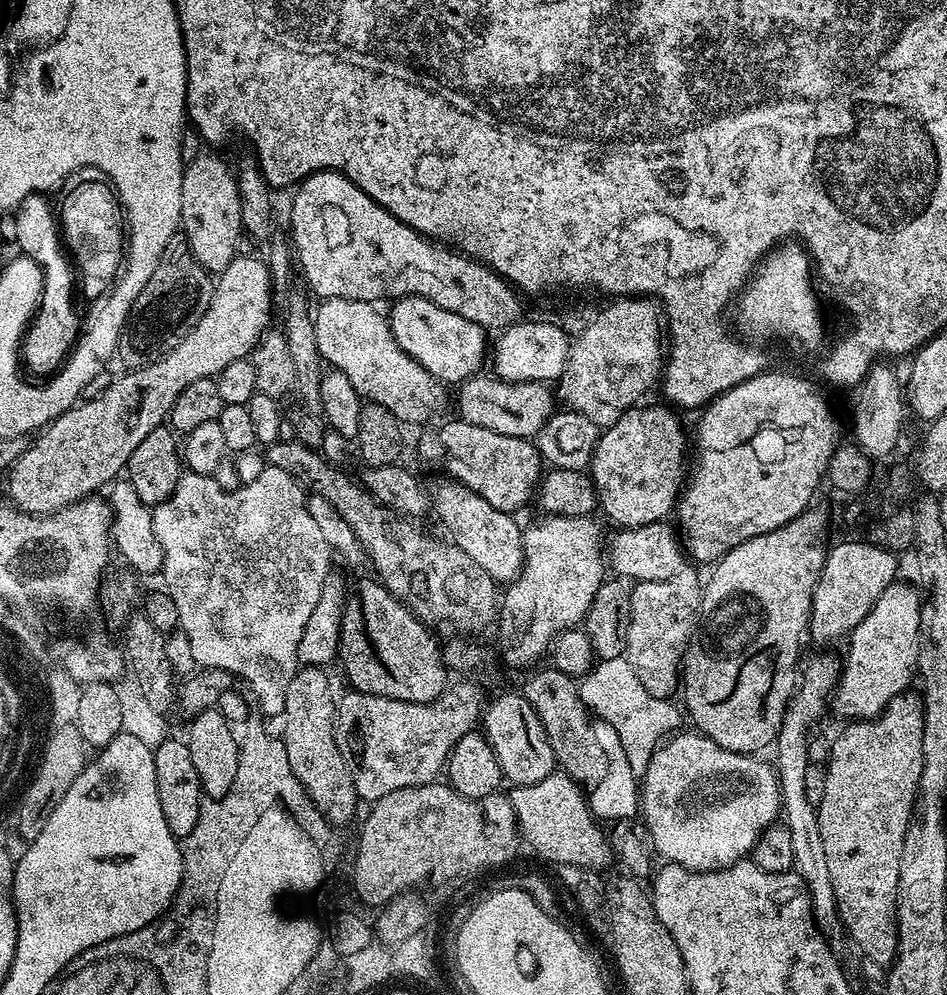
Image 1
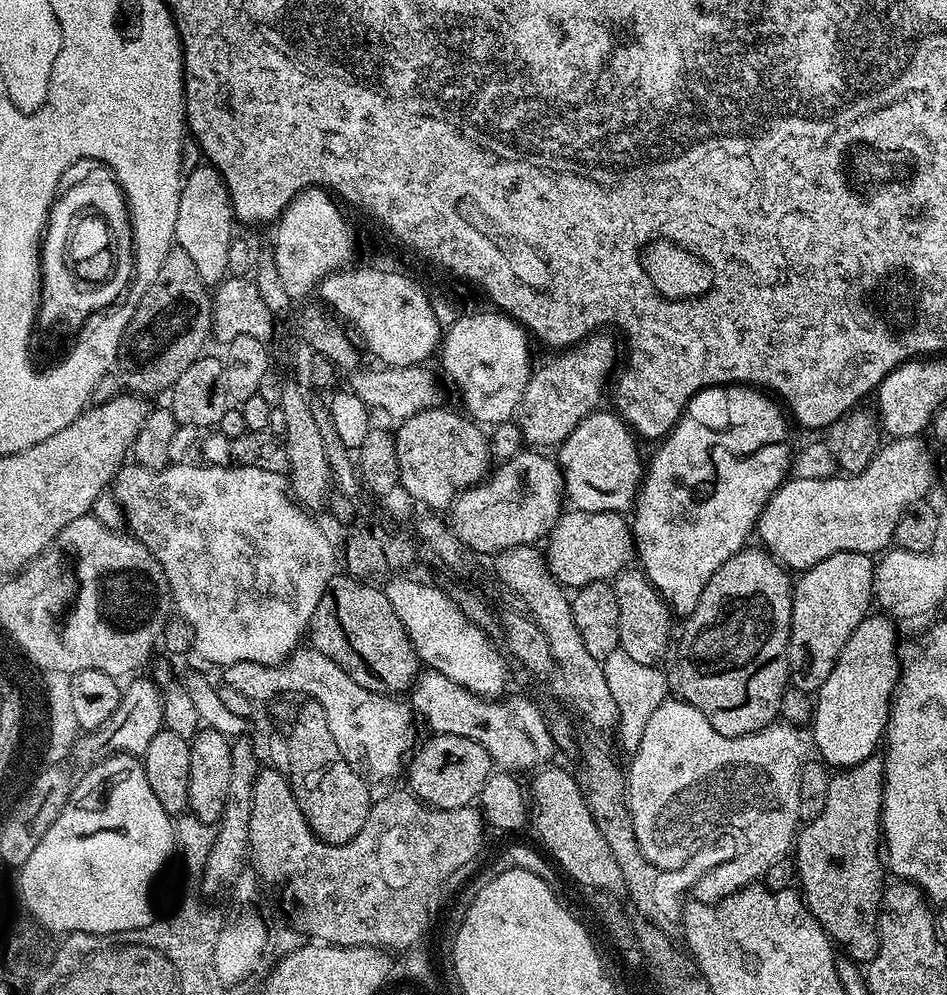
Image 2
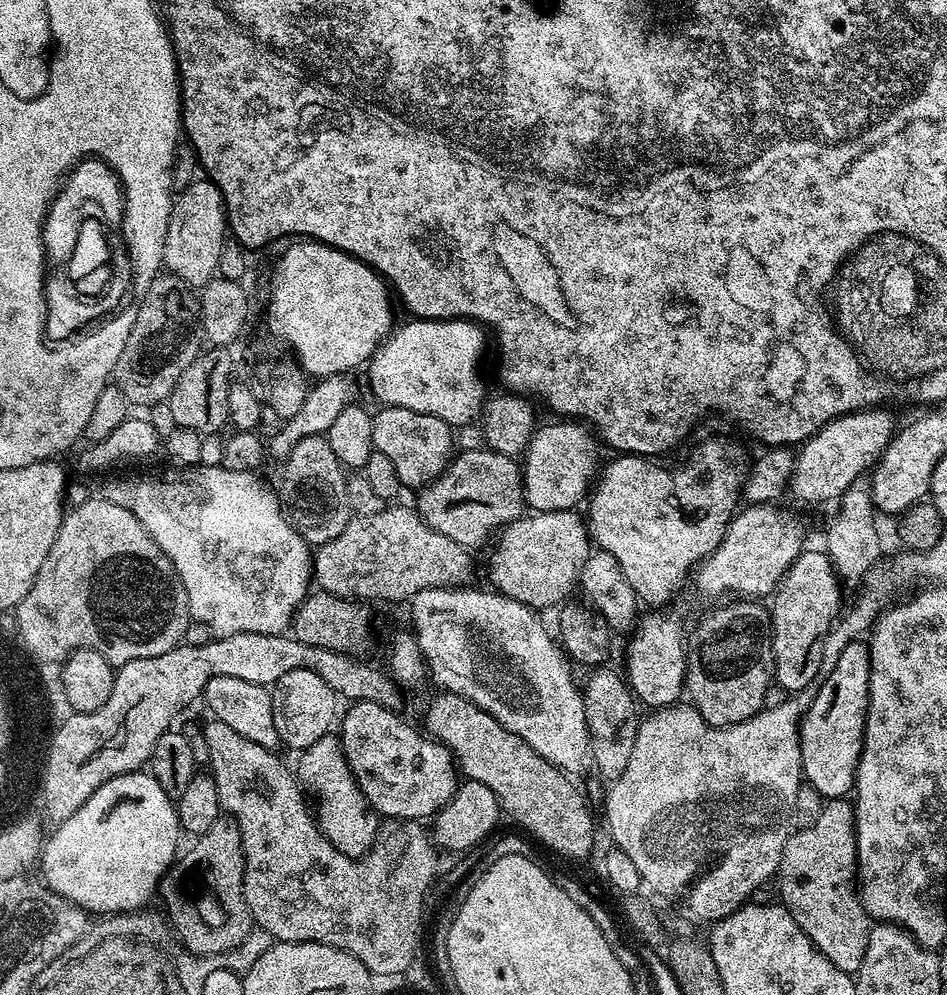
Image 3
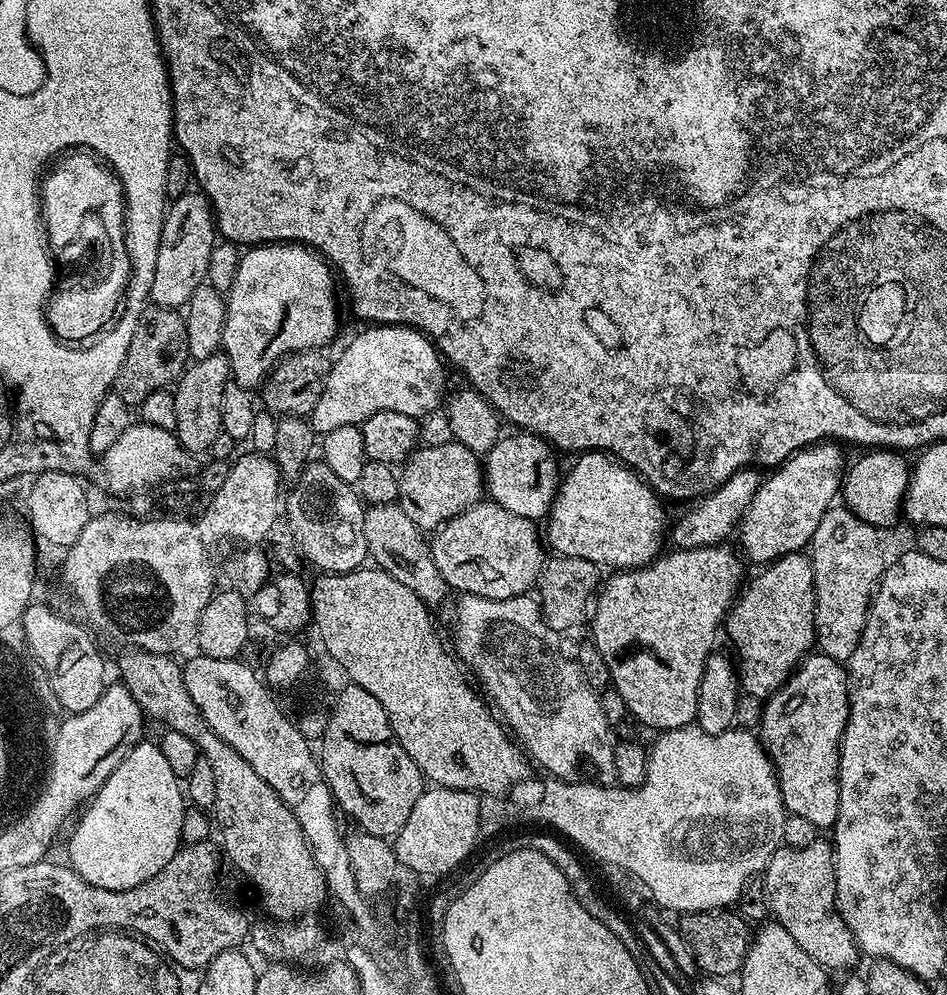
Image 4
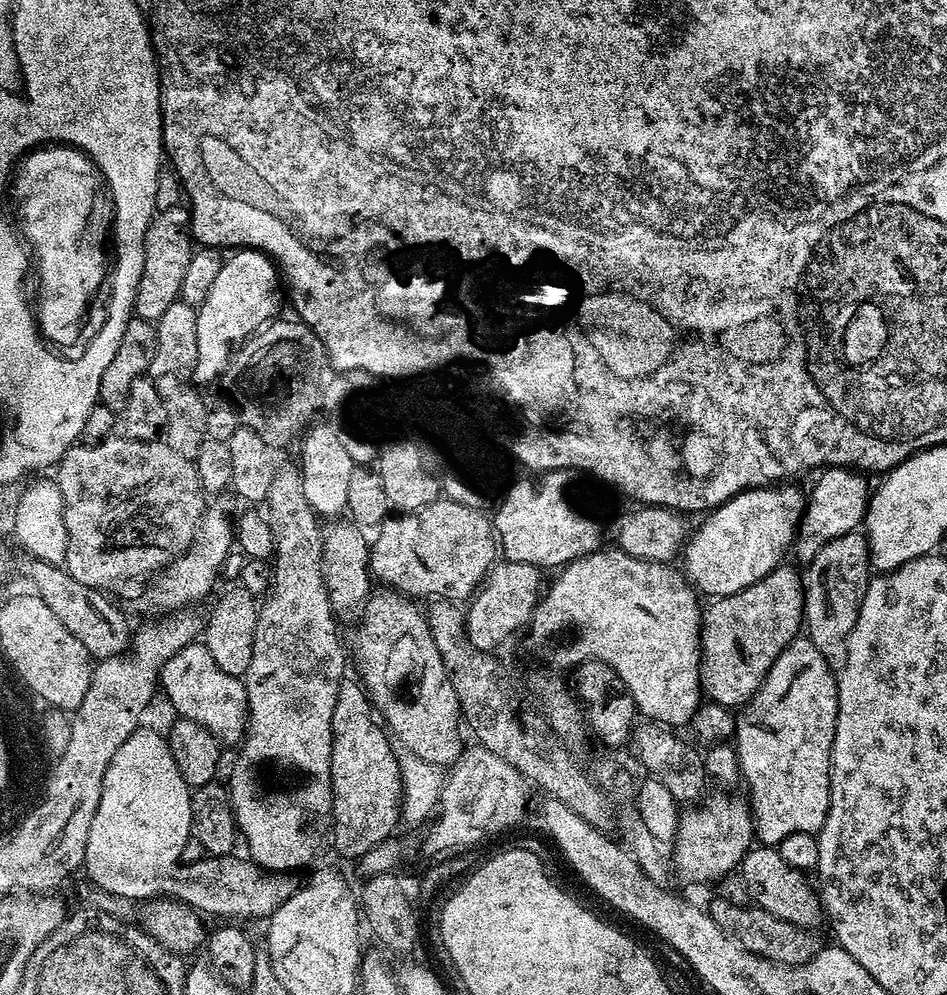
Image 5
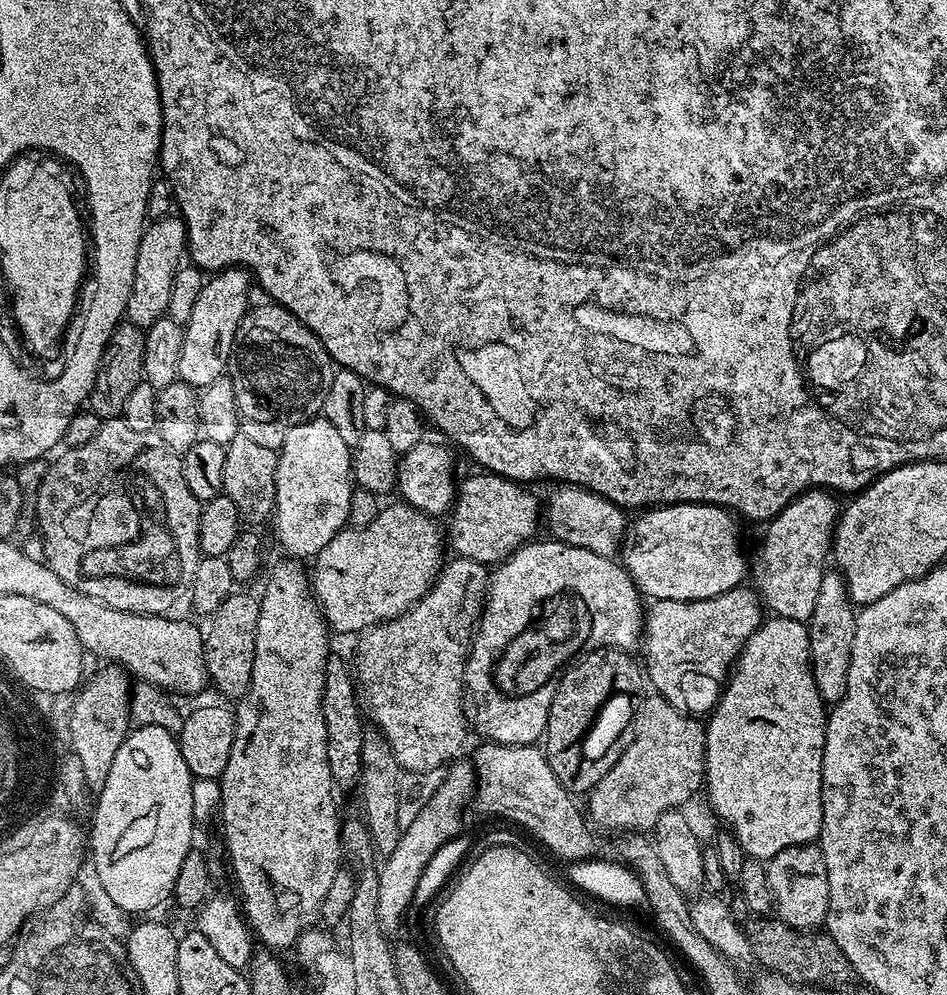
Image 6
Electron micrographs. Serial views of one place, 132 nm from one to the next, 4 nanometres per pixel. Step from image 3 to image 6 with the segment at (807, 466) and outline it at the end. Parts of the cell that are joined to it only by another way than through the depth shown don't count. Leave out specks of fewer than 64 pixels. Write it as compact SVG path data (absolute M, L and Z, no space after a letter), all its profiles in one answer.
M666 504L641 511L636 521L631 521L622 545L622 563L636 583L641 597L657 600L701 600L726 594L741 587L750 572L740 549L740 532L736 529L737 517L719 504Z

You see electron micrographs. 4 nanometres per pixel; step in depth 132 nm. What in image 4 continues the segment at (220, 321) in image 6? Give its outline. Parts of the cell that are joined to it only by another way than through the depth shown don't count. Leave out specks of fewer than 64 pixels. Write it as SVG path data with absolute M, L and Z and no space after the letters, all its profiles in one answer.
M277 242L252 246L240 257L233 285L226 292L222 354L228 360L231 379L238 386L256 390L267 375L293 352L306 352L319 336L324 336L336 320L336 284L334 269L319 252L295 242Z

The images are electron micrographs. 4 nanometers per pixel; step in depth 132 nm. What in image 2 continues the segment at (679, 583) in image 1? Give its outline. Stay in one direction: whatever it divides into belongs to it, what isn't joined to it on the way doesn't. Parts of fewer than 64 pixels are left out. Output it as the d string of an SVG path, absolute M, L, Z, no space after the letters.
M629 566L619 572L612 584L618 598L618 634L620 647L637 662L655 665L656 659L668 648L672 636L674 613L639 567Z

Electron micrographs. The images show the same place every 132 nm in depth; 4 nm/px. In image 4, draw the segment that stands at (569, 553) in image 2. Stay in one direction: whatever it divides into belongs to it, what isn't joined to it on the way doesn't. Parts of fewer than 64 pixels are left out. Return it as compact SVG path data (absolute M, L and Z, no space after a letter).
M485 498L435 529L430 540L434 563L457 593L495 600L523 596L537 587L546 559L542 532L536 528L537 521L510 514Z

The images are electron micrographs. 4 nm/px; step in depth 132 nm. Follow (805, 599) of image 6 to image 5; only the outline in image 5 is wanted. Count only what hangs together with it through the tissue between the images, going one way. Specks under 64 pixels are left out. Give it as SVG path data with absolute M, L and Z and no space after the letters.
M825 468L819 473L816 485L806 496L804 516L794 539L794 553L806 566L818 554L826 542L838 538L847 532L857 531L864 523L864 515L870 499L870 484L859 471L850 468Z

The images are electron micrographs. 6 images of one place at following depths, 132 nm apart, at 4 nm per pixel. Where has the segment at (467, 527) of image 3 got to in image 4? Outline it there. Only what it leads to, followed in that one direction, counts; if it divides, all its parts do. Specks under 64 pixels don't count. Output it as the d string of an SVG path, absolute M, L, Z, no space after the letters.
M447 443L433 448L417 447L398 472L398 503L410 521L423 530L439 528L486 496L481 457L466 446Z

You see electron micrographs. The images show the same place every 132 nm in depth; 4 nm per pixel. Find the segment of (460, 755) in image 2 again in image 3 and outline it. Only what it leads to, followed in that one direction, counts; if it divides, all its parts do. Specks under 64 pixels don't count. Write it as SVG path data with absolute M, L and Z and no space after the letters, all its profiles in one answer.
M358 700L347 707L344 721L341 719L338 724L338 739L362 794L366 794L366 802L377 816L417 822L435 817L458 787L452 751L419 727L411 728L396 717L393 709L378 706L378 702Z

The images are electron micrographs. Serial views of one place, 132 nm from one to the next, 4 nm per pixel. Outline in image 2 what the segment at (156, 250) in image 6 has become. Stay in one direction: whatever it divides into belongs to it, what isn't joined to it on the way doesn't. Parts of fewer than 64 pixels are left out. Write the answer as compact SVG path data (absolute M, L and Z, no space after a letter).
M201 162L193 172L183 177L178 198L178 222L176 223L175 243L194 262L198 269L198 278L209 286L220 284L229 275L231 244L234 217L232 214L232 196L224 181L224 175L207 162Z

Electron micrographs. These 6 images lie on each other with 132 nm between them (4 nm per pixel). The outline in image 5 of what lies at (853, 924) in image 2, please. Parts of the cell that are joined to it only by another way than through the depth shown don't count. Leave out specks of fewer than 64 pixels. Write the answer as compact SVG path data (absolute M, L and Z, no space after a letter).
M756 846L744 856L740 877L749 892L751 901L768 913L794 924L798 928L815 929L823 921L823 905L819 893L804 878L801 869L789 866L774 846Z

